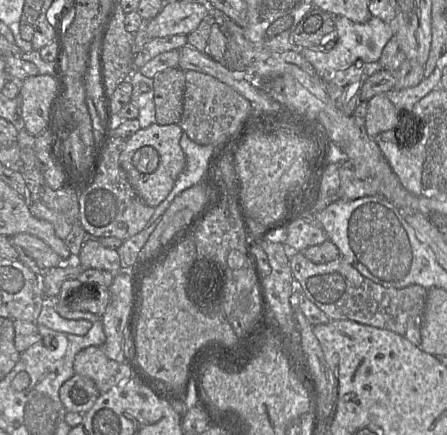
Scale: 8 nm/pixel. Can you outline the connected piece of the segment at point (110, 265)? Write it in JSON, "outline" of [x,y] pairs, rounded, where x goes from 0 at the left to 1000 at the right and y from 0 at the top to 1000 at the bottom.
{"outline":[[[195,547],[174,593],[190,618],[235,621],[255,634],[273,623],[264,577],[230,566],[217,547]]]}

